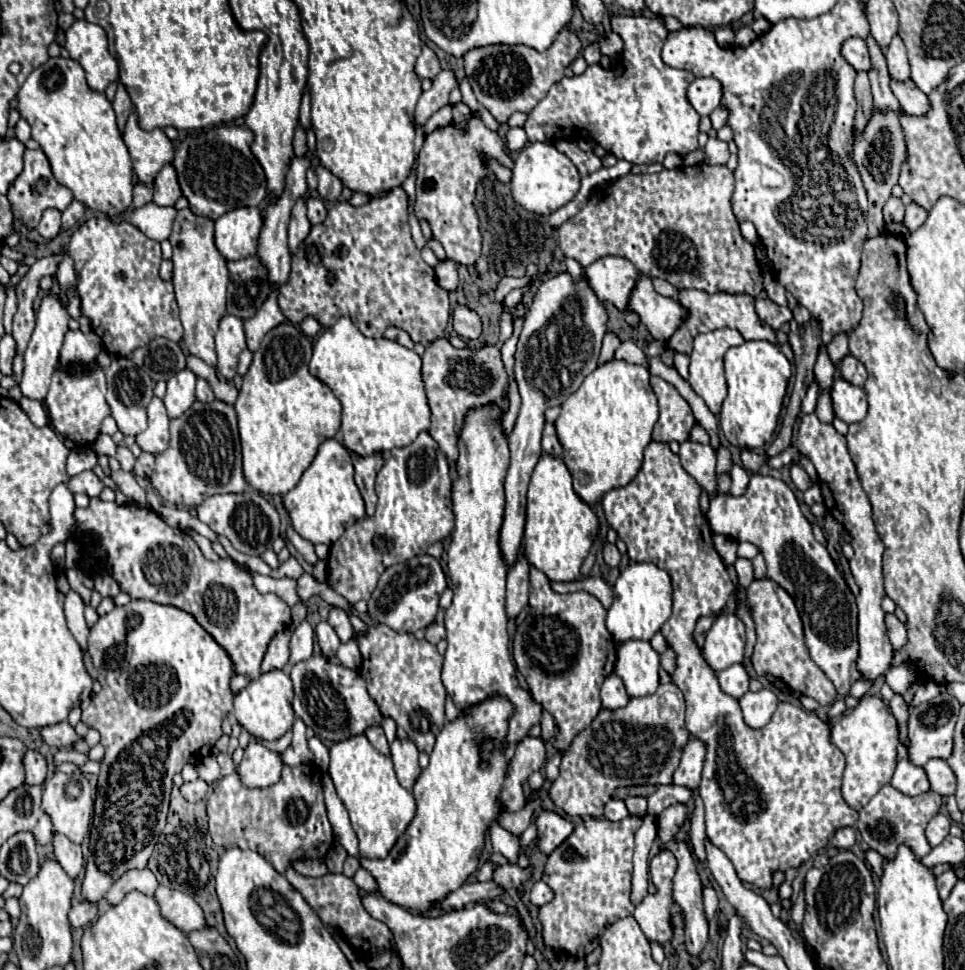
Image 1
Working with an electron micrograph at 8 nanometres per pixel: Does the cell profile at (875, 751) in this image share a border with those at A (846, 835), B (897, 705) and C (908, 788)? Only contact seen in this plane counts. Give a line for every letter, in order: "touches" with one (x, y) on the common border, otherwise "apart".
A: apart
B: touches (896, 721)
C: touches (893, 771)

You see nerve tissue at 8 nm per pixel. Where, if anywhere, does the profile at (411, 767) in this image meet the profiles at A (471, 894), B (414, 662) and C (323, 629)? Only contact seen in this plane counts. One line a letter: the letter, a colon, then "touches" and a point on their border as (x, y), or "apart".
A: apart
B: touches (414, 744)
C: apart

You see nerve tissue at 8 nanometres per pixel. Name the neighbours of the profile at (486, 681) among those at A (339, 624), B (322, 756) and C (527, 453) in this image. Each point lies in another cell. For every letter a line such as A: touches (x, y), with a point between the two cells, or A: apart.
A: apart
B: apart
C: touches (505, 503)

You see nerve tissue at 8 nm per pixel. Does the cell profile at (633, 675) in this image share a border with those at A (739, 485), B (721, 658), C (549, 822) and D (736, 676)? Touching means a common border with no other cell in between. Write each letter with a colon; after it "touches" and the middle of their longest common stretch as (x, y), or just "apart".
A: apart
B: apart
C: apart
D: apart

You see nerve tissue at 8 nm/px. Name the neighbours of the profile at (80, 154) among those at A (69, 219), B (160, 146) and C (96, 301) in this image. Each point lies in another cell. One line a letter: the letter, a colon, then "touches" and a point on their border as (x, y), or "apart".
A: touches (82, 203)
B: touches (128, 152)
C: touches (109, 216)

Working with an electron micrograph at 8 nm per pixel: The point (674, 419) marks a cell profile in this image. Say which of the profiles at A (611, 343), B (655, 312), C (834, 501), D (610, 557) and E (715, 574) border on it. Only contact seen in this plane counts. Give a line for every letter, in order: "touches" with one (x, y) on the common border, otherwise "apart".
A: apart
B: apart
C: apart
D: apart
E: touches (660, 441)

